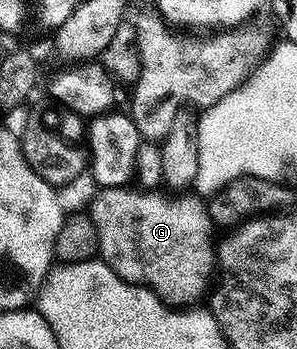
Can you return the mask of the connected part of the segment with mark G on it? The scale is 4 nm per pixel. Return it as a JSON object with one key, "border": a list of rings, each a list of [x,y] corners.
{"border":[[[127,186],[103,188],[89,203],[89,213],[97,228],[98,257],[107,263],[109,269],[117,272],[117,276],[134,286],[151,290],[172,308],[187,308],[198,303],[195,301],[212,289],[217,274],[217,238],[211,235],[213,223],[210,209],[202,197],[190,198],[187,192],[176,193],[179,195],[174,198],[171,194],[159,194],[163,192],[155,188],[131,189]]]}

